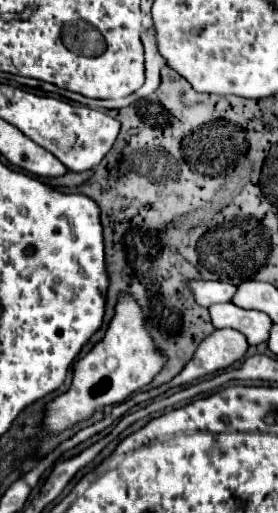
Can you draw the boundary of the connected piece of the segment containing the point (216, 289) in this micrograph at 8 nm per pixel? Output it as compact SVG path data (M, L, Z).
M192 281L190 287L192 287L196 303L200 303L202 307L214 305L212 301L204 301L204 299L224 299L222 303L232 301L232 297L238 291L236 285L224 283L224 281Z

